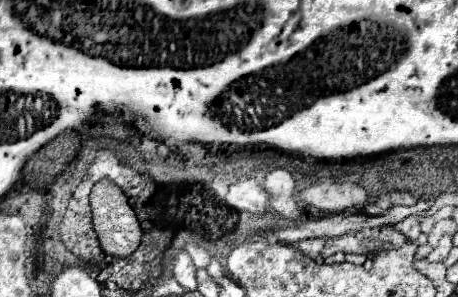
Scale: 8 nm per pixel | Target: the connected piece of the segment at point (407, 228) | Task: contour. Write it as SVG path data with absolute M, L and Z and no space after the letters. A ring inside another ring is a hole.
M423 214L409 216L409 218L401 220L399 224L395 224L393 228L395 228L395 230L399 230L399 232L403 232L409 240L417 240L417 238L421 236L421 230L419 230L419 218L421 218L421 216L423 216Z

